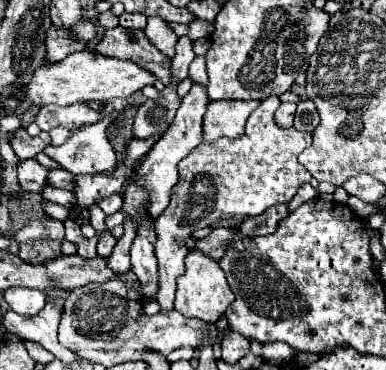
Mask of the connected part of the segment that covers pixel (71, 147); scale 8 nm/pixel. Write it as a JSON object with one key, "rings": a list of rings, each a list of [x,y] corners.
{"rings":[[[109,119],[95,125],[83,125],[73,131],[63,145],[45,147],[45,153],[73,175],[111,171],[117,163],[117,155],[105,135],[107,127]]]}

